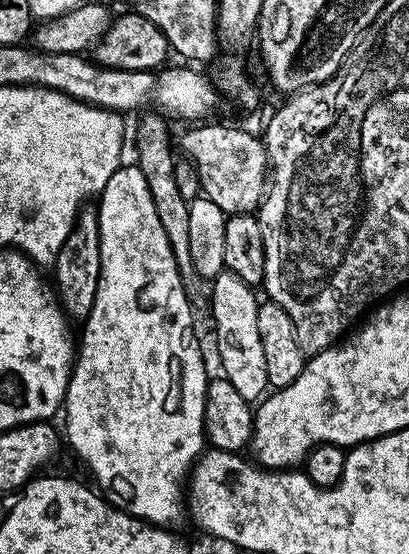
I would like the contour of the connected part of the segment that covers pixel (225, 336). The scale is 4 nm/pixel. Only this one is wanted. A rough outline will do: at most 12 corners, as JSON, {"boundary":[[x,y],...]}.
{"boundary":[[225,270],[210,312],[221,375],[240,398],[268,392],[259,297]]}

